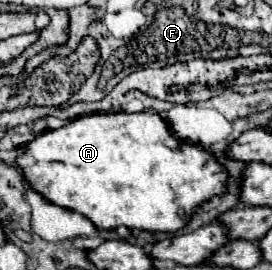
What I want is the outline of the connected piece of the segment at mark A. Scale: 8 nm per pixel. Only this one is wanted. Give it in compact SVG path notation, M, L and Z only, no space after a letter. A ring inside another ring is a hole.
M156 112L86 114L58 130L36 134L20 148L22 154L16 158L16 166L22 170L30 188L46 202L86 216L98 230L126 226L148 232L176 232L190 220L194 206L224 192L228 178L222 166L206 150L186 146L182 140L174 138L168 124Z

